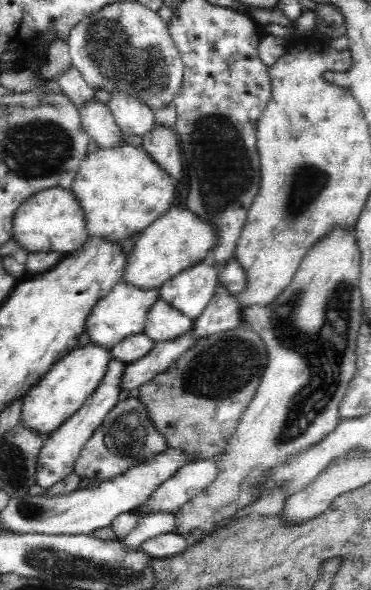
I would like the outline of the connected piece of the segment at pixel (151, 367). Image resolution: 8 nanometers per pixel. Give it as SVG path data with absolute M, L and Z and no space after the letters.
M195 320L190 331L171 341L157 341L153 343L147 355L133 361L125 368L121 390L137 389L139 386L151 381L156 375L163 373L174 361L187 351L195 339Z

